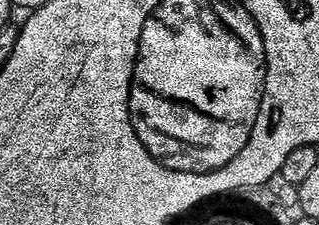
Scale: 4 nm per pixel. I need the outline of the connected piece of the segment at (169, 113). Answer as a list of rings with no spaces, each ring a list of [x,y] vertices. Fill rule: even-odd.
[[[138,86],[132,87],[129,94],[129,118],[141,146],[149,150],[157,163],[174,172],[209,173],[221,170],[245,150],[251,137],[248,125],[213,118],[201,114],[188,104],[158,96]]]

